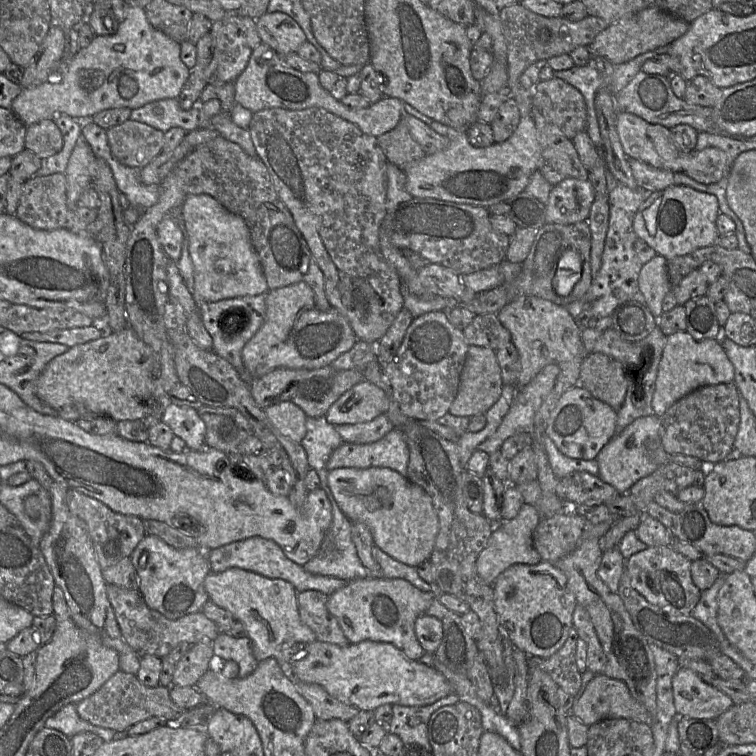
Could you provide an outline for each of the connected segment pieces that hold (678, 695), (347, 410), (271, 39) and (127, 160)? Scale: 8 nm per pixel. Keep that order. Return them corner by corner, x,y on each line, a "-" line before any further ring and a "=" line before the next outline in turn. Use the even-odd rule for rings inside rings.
680,666
673,676
672,689
678,716
717,720
721,714
734,705
729,696
705,683
697,674
686,667
=
364,379
331,405
326,419
332,425
363,423
385,414
388,408
389,399
385,392
=
266,12
255,20
261,42
270,46
280,56
297,52
306,41
300,25
283,12
=
128,119
106,131
111,152
123,165
143,168
162,152
164,133
148,124

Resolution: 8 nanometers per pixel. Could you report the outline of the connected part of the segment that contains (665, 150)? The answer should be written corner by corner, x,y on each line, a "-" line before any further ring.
618,111
616,128
623,150
629,158
640,160
658,169
684,173
699,183
718,183
722,178
728,177
734,162
726,152
715,147
682,152
677,148
670,129
648,123
631,113

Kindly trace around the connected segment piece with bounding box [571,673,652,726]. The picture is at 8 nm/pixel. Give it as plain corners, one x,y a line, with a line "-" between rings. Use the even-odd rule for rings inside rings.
595,674
582,694
575,697
571,714
590,726
604,719
625,718
651,725
652,716
630,694
624,682

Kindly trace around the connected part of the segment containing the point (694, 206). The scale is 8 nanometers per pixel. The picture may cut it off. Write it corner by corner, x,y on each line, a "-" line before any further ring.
675,184
664,190
651,192
637,211
634,231
638,239
670,260
717,243
720,236
716,227
719,213
719,203
715,195

